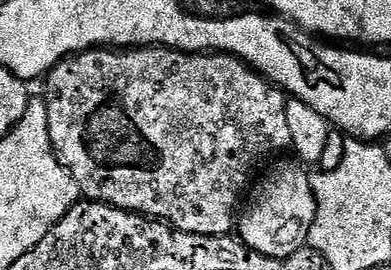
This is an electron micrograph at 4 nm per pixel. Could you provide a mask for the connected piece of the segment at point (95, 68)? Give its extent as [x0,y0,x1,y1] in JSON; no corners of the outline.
[45,45,291,236]

